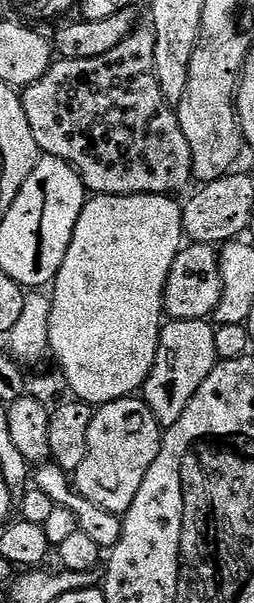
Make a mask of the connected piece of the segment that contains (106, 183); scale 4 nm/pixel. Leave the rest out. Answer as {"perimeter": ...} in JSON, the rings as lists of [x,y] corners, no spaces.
{"perimeter":[[[136,26],[131,34],[126,35],[116,47],[109,49],[103,55],[88,59],[60,58],[58,61],[52,62],[45,77],[22,88],[21,98],[25,113],[29,117],[29,127],[33,129],[33,137],[37,141],[40,152],[43,155],[57,157],[69,164],[70,167],[74,167],[75,172],[83,178],[88,192],[95,195],[171,195],[179,193],[175,191],[181,190],[187,182],[192,182],[191,146],[179,124],[176,108],[168,103],[167,98],[161,93],[161,85],[155,76],[155,33],[150,26]]]}

